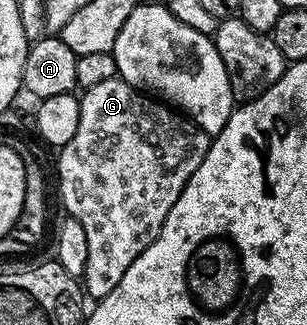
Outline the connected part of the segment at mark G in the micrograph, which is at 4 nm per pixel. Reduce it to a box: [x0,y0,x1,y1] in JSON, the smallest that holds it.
[58,76,212,300]

